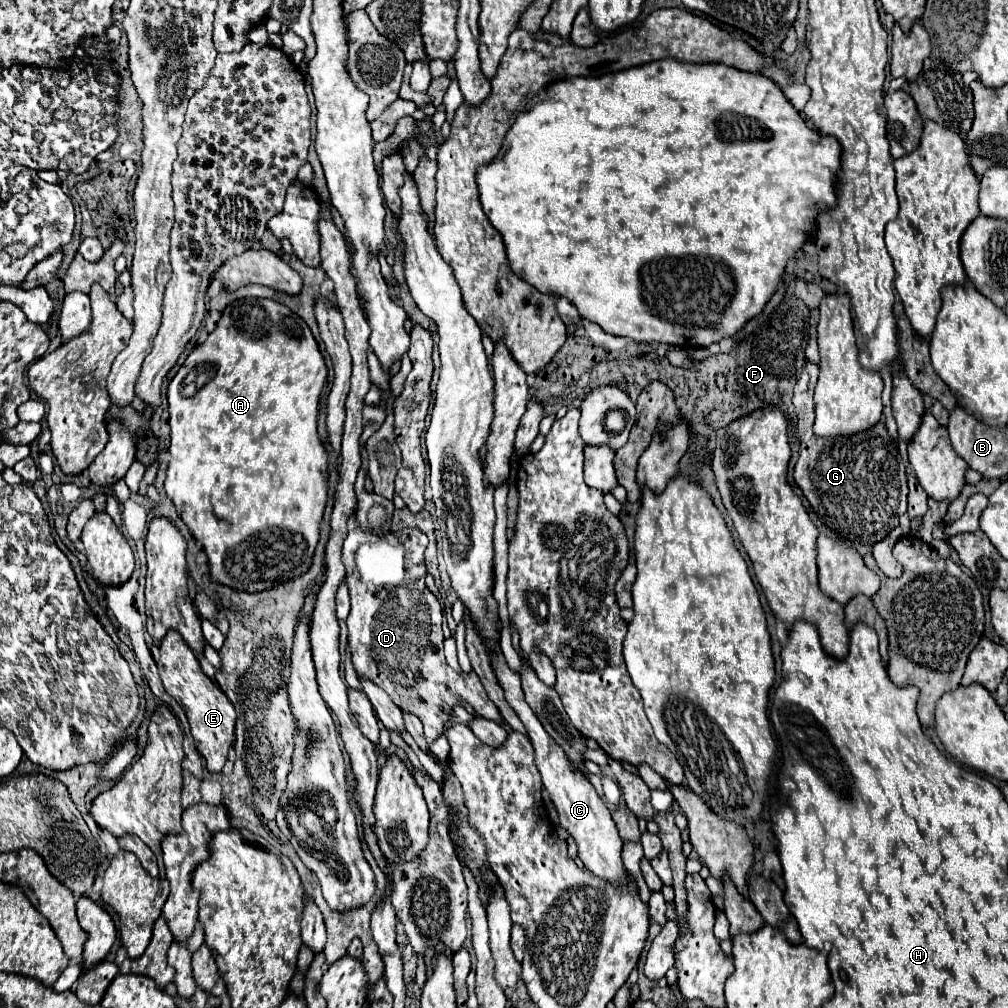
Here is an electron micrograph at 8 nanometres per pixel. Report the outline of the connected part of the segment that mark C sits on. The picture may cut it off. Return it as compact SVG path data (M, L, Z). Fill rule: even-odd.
M495 646L491 652L491 668L499 680L499 686L505 692L505 700L507 704L515 710L515 714L519 716L519 720L523 722L529 740L533 744L535 750L535 766L541 772L541 780L543 780L543 788L549 792L551 802L559 814L559 822L563 828L567 828L567 832L575 838L577 848L579 848L579 858L583 860L585 868L591 870L595 876L605 878L607 882L613 882L613 886L619 886L627 880L627 872L621 860L621 846L623 840L617 832L615 822L611 820L611 812L607 810L605 802L597 796L593 784L585 778L585 774L577 768L573 768L573 764L569 762L567 754L563 752L563 748L543 730L541 722L537 720L537 716L533 714L533 710L527 706L527 702L523 700L523 690L521 690L521 678L515 670L511 670L499 650L499 646Z

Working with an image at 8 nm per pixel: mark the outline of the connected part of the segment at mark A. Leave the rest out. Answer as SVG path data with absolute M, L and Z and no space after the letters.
M243 298L229 304L215 330L207 336L207 340L195 346L185 358L183 366L177 370L173 380L167 386L169 400L169 426L171 426L171 444L169 444L169 468L165 490L173 500L179 518L187 524L191 534L203 544L203 550L209 556L211 578L227 584L235 590L267 590L275 586L275 582L287 582L305 574L311 566L315 546L319 542L319 522L323 516L323 508L327 502L327 450L317 436L317 406L319 396L323 392L327 380L327 366L319 352L319 346L309 330L309 326L287 306L269 298Z

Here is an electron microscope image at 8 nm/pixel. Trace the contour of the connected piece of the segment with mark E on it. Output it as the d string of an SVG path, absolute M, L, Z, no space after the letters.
M169 630L159 650L161 650L161 656L157 660L157 668L163 680L165 692L173 696L175 700L179 700L179 704L183 706L185 716L191 726L191 734L195 738L195 746L205 760L205 768L209 772L221 772L223 764L227 762L227 752L233 746L235 708L225 698L223 690L203 674L197 658L191 654L191 650L187 650L187 644L183 642L179 632Z

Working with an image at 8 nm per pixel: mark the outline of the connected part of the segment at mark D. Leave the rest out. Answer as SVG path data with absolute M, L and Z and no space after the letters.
M351 514L349 522L347 522L347 538L345 538L345 544L343 544L343 564L347 568L347 584L349 584L349 594L351 594L351 614L347 618L347 628L349 628L349 646L351 646L351 656L353 656L353 666L357 670L357 674L363 674L367 678L371 678L377 686L381 686L395 704L401 706L401 710L411 710L415 712L415 716L419 716L419 720L423 722L423 728L425 728L425 740L431 744L433 740L437 740L441 734L443 734L443 722L447 720L447 714L449 714L449 706L455 706L459 704L459 698L463 698L463 702L469 702L475 712L483 718L491 718L495 722L503 722L499 710L493 706L493 702L487 698L487 692L483 690L483 684L479 682L477 674L471 672L471 674L457 674L455 670L451 670L445 662L445 656L443 656L443 632L441 632L441 604L439 600L429 592L429 588L425 586L425 562L423 562L423 552L425 552L425 546L427 546L427 536L417 530L417 528L403 528L399 532L385 532L381 536L373 534L371 530L363 530L359 528L357 520L355 520L355 514Z

